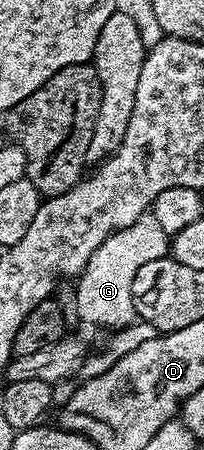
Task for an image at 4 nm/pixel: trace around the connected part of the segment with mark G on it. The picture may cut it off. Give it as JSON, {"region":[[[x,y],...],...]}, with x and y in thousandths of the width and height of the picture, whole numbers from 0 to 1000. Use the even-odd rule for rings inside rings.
{"region":[[[716,473],[578,513],[549,513],[466,553],[446,580],[426,580],[407,609],[373,622],[368,662],[377,707],[397,718],[485,718],[539,731],[637,727],[672,709],[672,689],[652,676],[652,627],[662,607],[721,589],[721,580],[814,573],[838,549],[833,524],[779,509],[779,491]]]}

